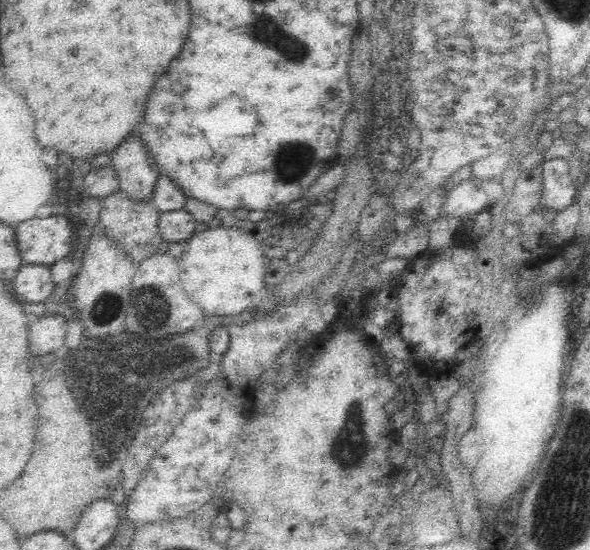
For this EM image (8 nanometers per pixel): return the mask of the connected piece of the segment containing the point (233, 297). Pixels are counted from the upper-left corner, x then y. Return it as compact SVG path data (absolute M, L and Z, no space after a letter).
M205 225L186 241L179 248L185 249L178 259L181 285L205 313L215 317L208 321L217 321L217 317L225 315L243 319L257 310L247 307L253 305L255 295L265 285L265 261L259 243L251 235L236 227Z

